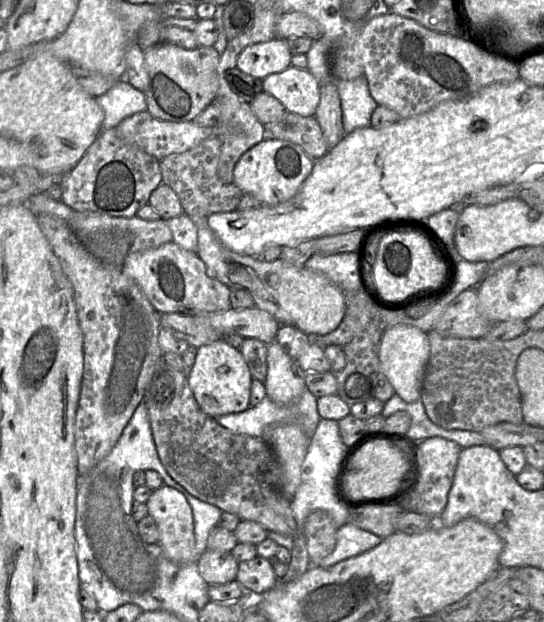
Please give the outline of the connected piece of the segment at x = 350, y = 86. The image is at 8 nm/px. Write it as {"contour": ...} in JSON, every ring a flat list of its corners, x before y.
{"contour":[[359,76,352,80,336,80,336,85,345,134,369,126,378,104,370,94,366,78]]}

